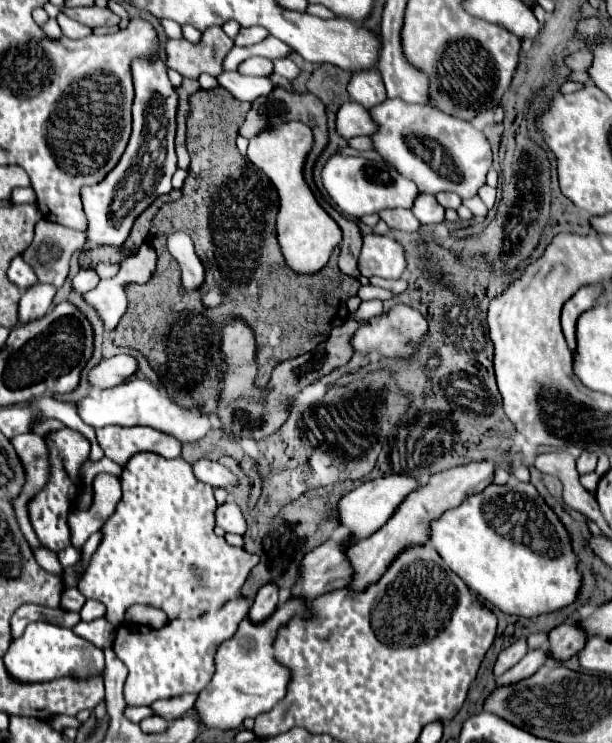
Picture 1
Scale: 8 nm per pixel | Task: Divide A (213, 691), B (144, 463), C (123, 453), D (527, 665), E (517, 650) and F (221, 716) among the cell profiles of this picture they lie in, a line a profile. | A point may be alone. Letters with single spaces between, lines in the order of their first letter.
A F
B
C
D
E

